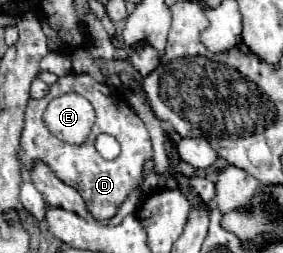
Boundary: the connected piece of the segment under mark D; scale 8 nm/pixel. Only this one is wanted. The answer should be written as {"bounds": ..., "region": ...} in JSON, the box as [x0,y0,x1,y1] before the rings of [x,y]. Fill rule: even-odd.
{"bounds":[18,73,152,221],"region":[[[68,73],[64,77],[58,77],[58,81],[50,85],[50,91],[42,99],[30,99],[28,101],[28,107],[24,113],[24,129],[22,129],[22,137],[20,137],[20,151],[18,151],[22,171],[32,171],[32,167],[36,163],[46,163],[50,167],[50,171],[60,181],[64,181],[66,185],[76,187],[76,191],[80,191],[80,195],[84,197],[84,201],[88,205],[88,211],[98,221],[110,219],[116,213],[116,209],[120,207],[120,203],[126,199],[126,195],[130,191],[134,191],[134,187],[138,185],[138,179],[142,177],[144,161],[148,157],[152,157],[152,143],[150,143],[150,133],[148,133],[144,121],[130,109],[130,105],[116,91],[112,91],[104,83],[94,81],[90,75]],[[64,93],[78,93],[78,95],[86,97],[98,113],[96,125],[92,127],[92,133],[78,147],[60,141],[56,135],[52,135],[46,129],[46,125],[42,121],[42,113],[44,113],[46,105],[54,97],[64,95]],[[100,133],[114,135],[120,141],[122,153],[116,159],[106,161],[96,151],[94,141]]]}

